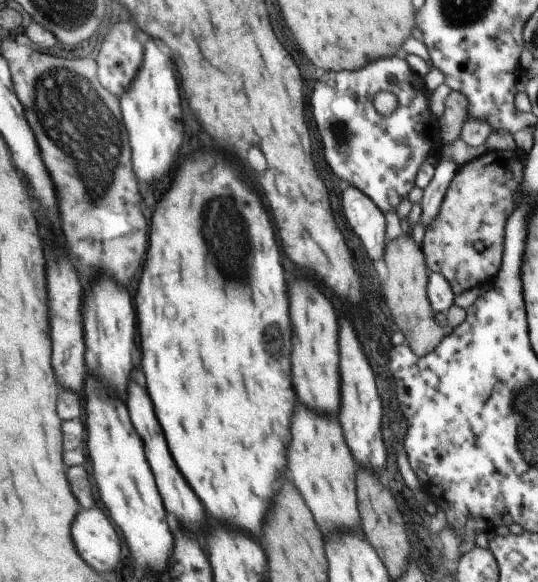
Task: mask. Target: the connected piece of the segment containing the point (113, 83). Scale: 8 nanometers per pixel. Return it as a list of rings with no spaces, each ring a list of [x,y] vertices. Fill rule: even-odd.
[[[135,20],[117,22],[109,28],[99,52],[99,80],[119,98],[131,88],[143,68],[143,44],[135,32]]]

